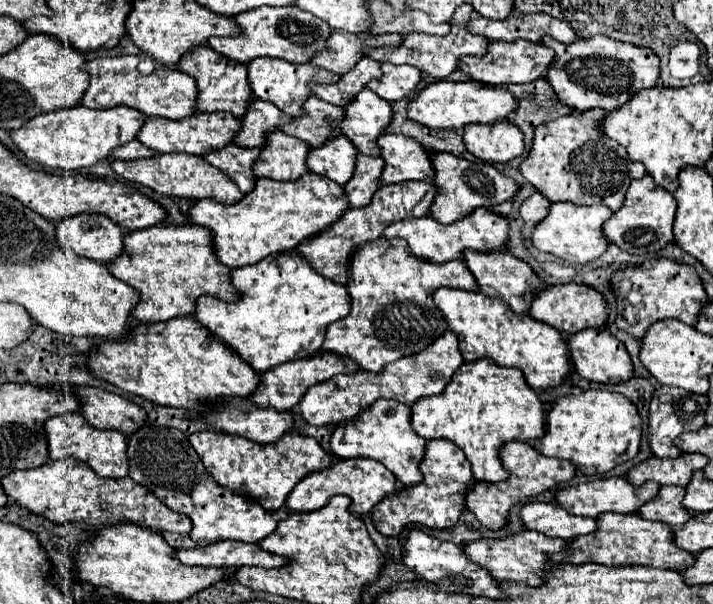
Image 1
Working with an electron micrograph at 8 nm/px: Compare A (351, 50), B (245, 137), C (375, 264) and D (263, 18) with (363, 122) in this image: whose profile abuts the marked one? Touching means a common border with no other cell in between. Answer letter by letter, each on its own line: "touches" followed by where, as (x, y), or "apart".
A: apart
B: apart
C: apart
D: apart

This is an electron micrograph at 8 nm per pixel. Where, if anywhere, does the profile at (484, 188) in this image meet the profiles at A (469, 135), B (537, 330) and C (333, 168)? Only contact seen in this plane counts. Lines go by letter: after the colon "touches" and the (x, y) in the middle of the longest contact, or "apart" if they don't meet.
A: touches (488, 162)
B: apart
C: apart

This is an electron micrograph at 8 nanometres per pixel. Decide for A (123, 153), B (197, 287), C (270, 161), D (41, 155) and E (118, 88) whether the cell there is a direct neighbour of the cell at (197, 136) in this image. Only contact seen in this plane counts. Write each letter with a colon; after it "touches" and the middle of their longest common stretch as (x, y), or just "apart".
A: touches (145, 145)
B: apart
C: apart
D: touches (140, 128)
E: touches (170, 119)

